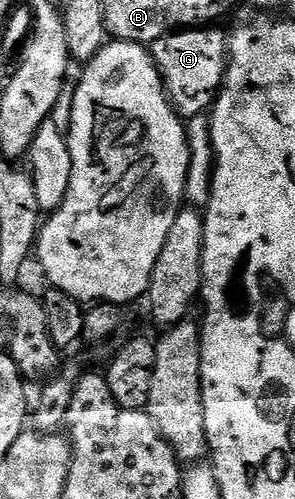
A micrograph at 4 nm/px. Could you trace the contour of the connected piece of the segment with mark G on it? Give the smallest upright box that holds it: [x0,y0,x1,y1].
[151,25,229,121]

